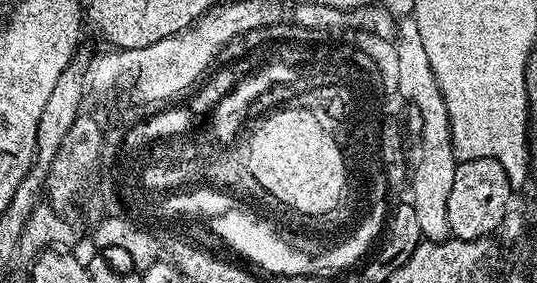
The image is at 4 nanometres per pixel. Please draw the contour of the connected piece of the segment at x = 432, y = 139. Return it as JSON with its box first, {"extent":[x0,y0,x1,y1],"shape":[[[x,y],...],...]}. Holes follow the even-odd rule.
{"extent":[397,17,456,243],"shape":[[[412,17],[397,24],[398,91],[407,104],[418,107],[422,114],[422,128],[418,131],[418,144],[408,151],[410,179],[409,202],[416,209],[416,222],[420,225],[423,240],[442,243],[451,238],[448,223],[448,197],[452,194],[452,177],[456,177],[456,156],[450,143],[450,118],[440,93],[440,85],[428,65],[428,56],[420,41],[420,32]],[[414,171],[414,172],[413,172]]]}

